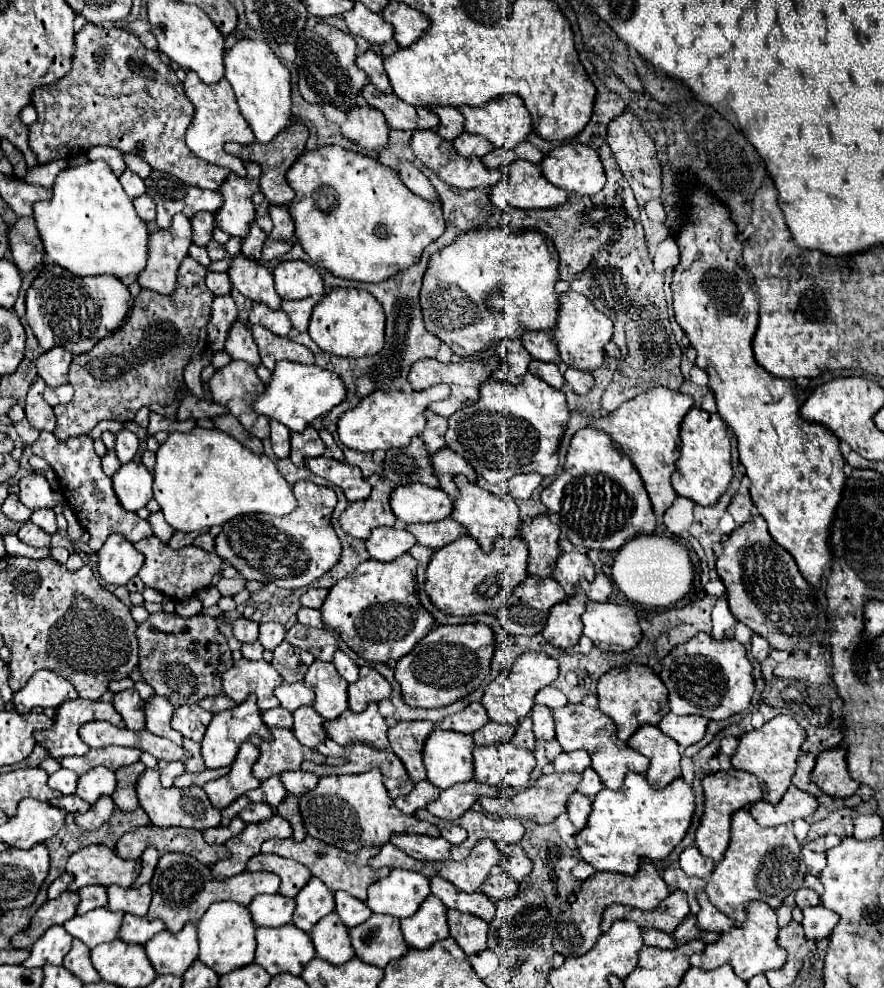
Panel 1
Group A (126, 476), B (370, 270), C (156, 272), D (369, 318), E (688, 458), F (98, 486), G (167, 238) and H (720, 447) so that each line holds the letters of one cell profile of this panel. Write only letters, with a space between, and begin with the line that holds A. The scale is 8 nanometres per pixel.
A
B
C G
D
E H
F

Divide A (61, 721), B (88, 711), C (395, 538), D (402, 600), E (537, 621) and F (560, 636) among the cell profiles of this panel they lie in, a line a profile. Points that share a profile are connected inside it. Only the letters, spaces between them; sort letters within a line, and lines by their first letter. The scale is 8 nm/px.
A B
C
D
E
F

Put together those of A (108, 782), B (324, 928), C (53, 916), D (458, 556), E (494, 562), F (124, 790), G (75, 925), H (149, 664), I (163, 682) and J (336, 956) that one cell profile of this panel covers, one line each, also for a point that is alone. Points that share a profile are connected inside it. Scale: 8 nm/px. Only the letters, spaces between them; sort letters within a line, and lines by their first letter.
A
B J
C
D E
F
G
H I

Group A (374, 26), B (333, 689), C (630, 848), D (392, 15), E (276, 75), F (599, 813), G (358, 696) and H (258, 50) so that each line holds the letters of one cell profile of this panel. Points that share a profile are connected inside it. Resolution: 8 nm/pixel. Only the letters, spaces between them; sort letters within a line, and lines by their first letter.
A
B
C F
D
E H
G

